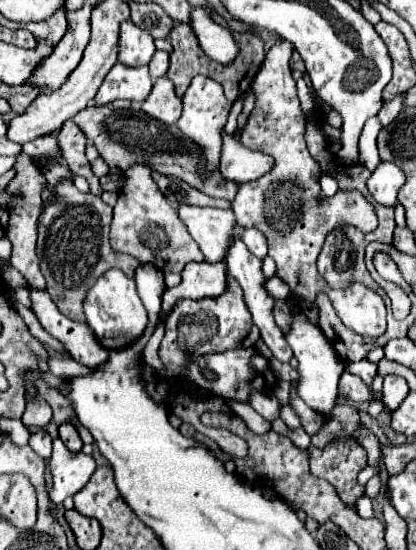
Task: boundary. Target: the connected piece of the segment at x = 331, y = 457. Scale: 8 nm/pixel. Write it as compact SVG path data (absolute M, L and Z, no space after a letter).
M336 439L324 449L308 447L312 475L334 485L346 505L354 505L364 495L364 485L356 481L358 473L368 465L366 449L356 439Z

